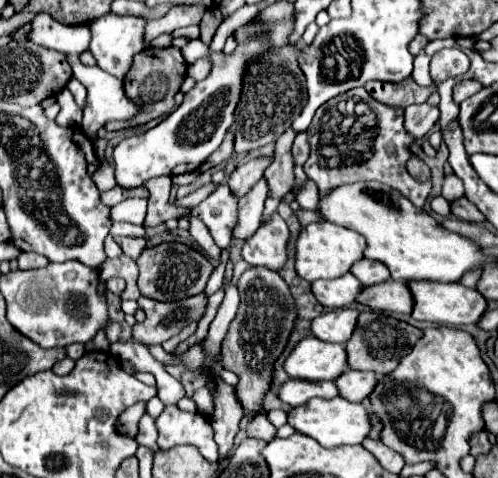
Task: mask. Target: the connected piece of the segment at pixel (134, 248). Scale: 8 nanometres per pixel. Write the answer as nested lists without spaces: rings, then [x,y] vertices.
[[[118,236],[116,242],[122,246],[126,256],[138,258],[140,252],[146,248],[146,238],[128,238],[128,236]]]

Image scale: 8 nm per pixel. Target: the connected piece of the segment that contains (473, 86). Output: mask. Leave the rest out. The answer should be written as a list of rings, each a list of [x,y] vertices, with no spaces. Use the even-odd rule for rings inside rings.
[[[462,80],[454,86],[454,102],[460,104],[462,100],[470,98],[472,94],[476,94],[482,88],[482,84],[478,80]]]

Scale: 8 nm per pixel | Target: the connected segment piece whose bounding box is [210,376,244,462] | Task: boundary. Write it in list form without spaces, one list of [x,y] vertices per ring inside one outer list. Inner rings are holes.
[[[216,376],[216,410],[214,416],[210,418],[210,424],[214,428],[214,440],[218,444],[218,454],[220,454],[218,462],[228,460],[228,452],[232,450],[232,442],[238,432],[242,416],[244,412],[240,408],[240,402],[236,400],[234,386],[224,384]]]

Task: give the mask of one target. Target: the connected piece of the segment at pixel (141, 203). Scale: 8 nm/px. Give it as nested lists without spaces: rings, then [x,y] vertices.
[[[126,198],[124,202],[112,208],[114,222],[132,222],[142,224],[146,216],[146,200],[144,198]]]

